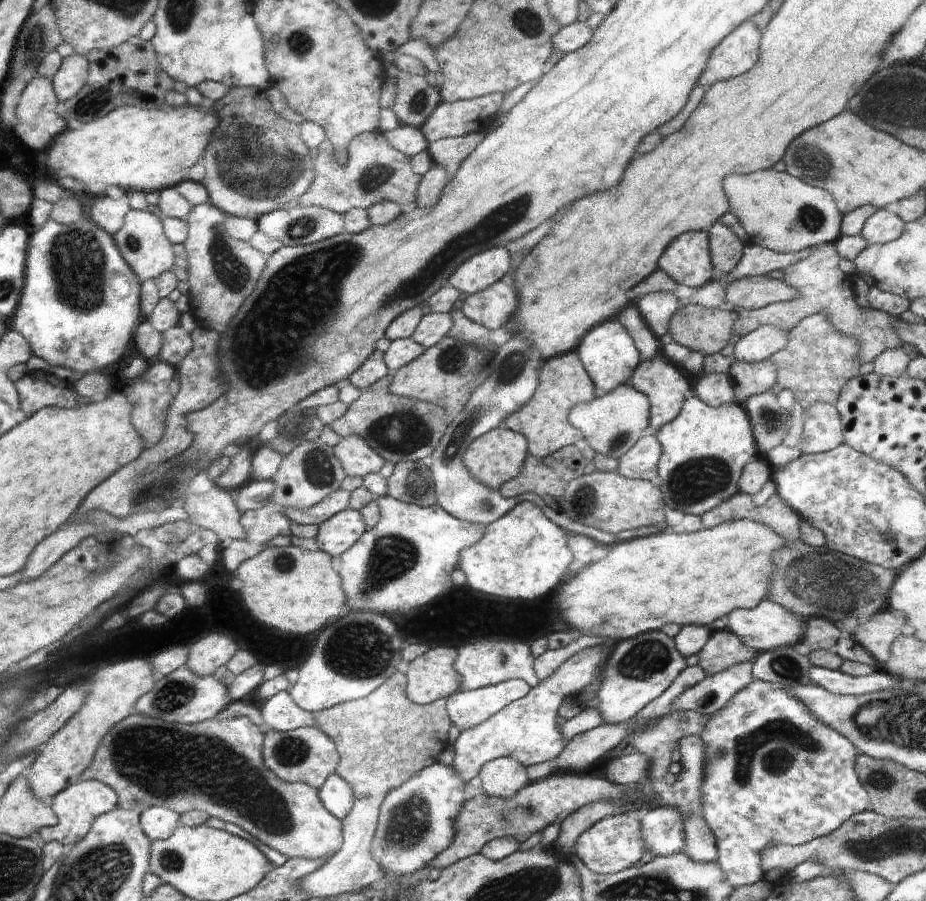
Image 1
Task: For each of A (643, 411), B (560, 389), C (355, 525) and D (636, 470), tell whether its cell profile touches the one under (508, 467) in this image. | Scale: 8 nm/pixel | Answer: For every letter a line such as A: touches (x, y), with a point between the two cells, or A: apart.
A: apart
B: touches (522, 434)
C: apart
D: apart

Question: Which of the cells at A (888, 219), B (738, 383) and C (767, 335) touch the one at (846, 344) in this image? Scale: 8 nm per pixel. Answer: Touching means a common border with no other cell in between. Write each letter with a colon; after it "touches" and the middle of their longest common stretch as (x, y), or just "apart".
A: apart
B: touches (775, 368)
C: touches (782, 348)

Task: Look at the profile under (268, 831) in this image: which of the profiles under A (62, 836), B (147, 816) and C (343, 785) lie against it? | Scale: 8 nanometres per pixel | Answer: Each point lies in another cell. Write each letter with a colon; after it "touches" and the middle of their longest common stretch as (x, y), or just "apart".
A: touches (104, 783)
B: touches (164, 806)
C: touches (326, 807)

